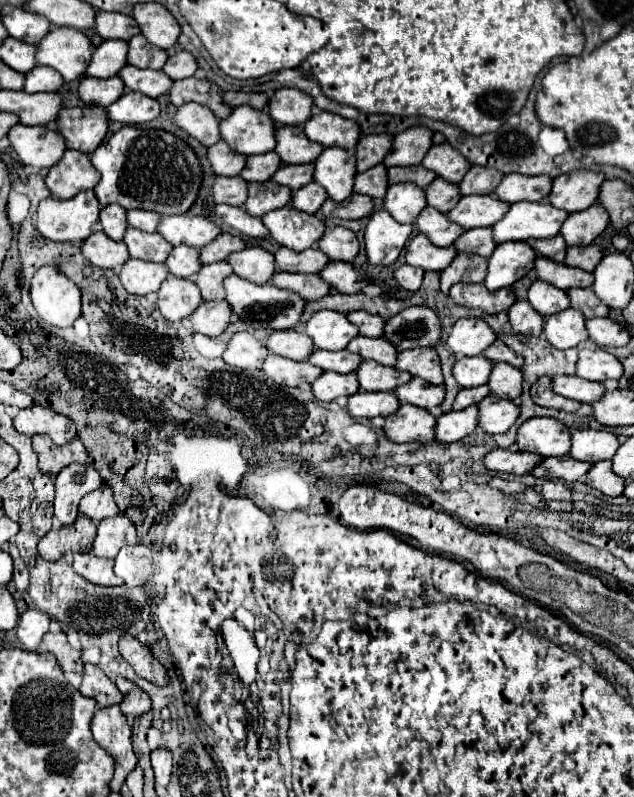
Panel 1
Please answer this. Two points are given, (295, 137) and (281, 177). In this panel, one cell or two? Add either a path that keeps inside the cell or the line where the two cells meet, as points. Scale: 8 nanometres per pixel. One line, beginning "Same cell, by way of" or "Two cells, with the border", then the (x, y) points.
Two cells, with the border (282, 164), (297, 165), (302, 163), (314, 163)

